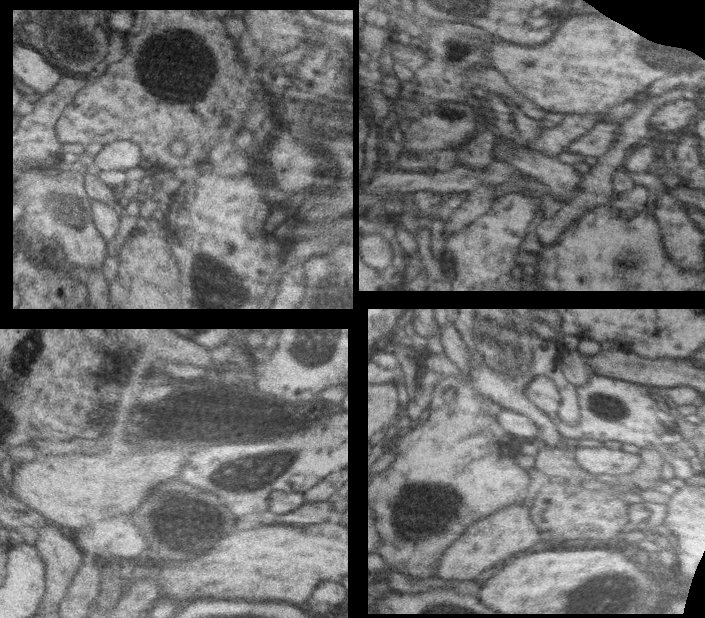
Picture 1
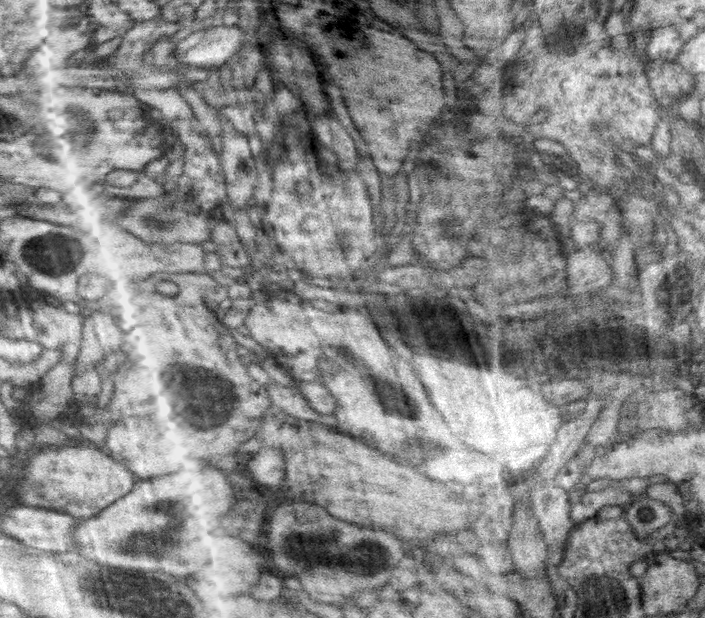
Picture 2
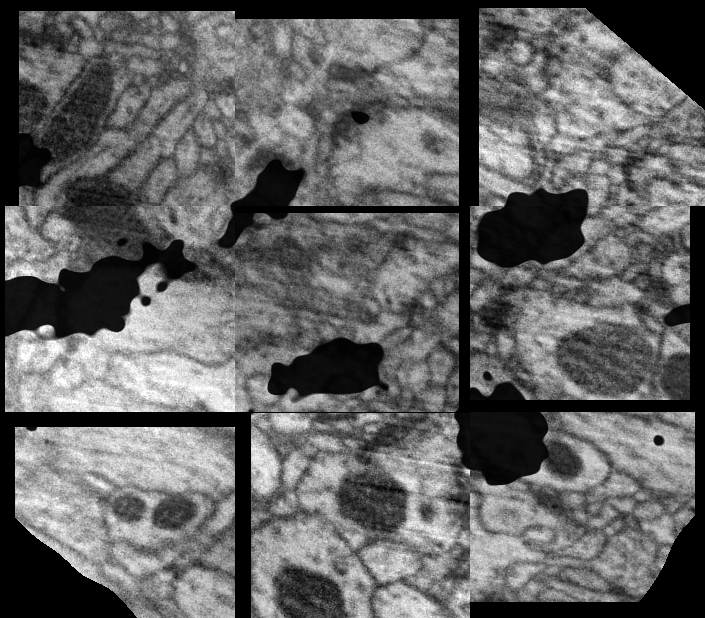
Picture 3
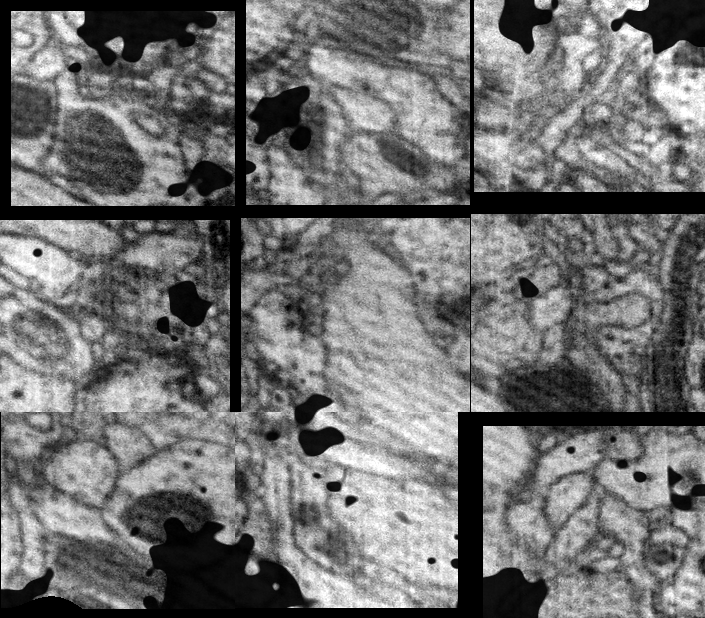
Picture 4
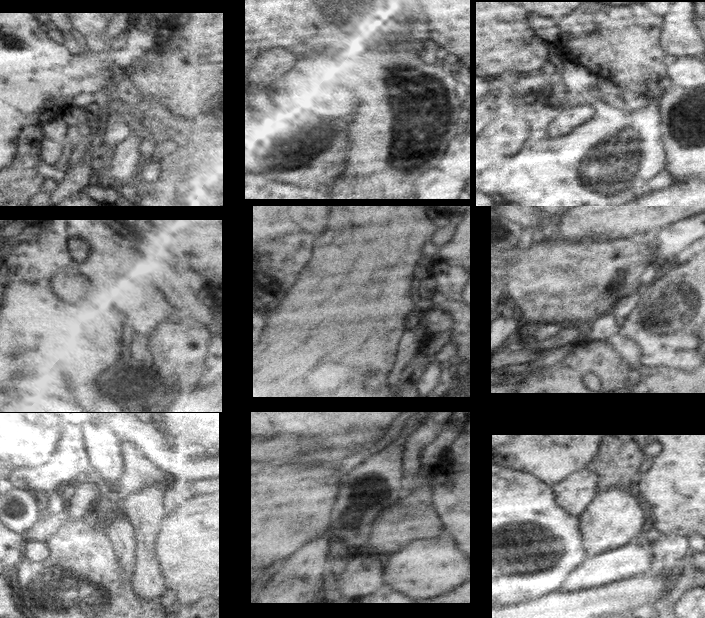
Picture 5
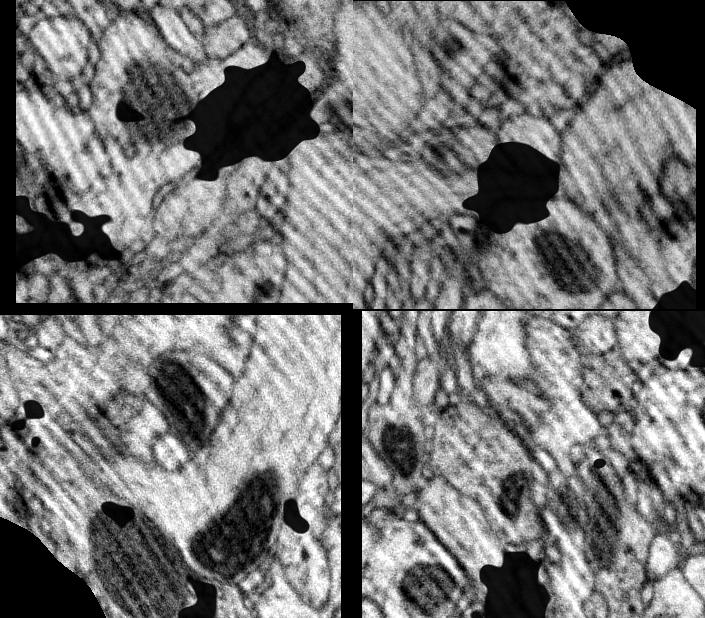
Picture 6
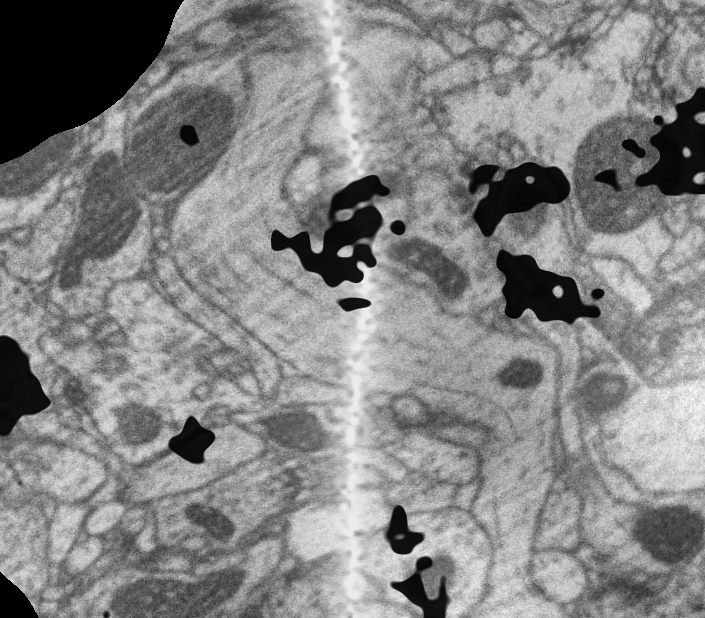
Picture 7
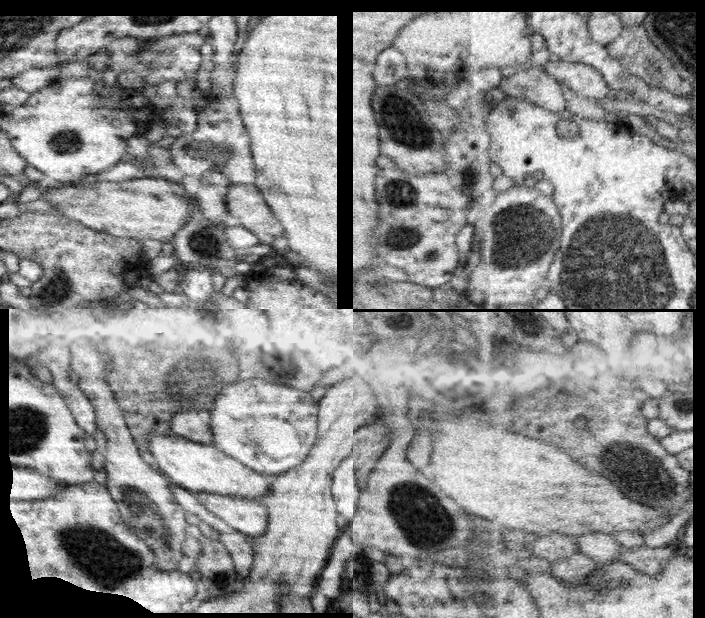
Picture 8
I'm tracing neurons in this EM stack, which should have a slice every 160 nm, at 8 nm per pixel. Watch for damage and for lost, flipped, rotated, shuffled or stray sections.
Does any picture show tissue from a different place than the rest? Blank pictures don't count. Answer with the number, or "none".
none

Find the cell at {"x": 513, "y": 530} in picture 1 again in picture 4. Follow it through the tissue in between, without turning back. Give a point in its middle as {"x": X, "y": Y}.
{"x": 129, "y": 447}

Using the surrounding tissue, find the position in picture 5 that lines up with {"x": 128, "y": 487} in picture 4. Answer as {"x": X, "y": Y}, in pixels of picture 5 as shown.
{"x": 579, "y": 523}

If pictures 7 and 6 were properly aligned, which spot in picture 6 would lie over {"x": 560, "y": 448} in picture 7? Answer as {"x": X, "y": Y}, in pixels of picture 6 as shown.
{"x": 389, "y": 152}

